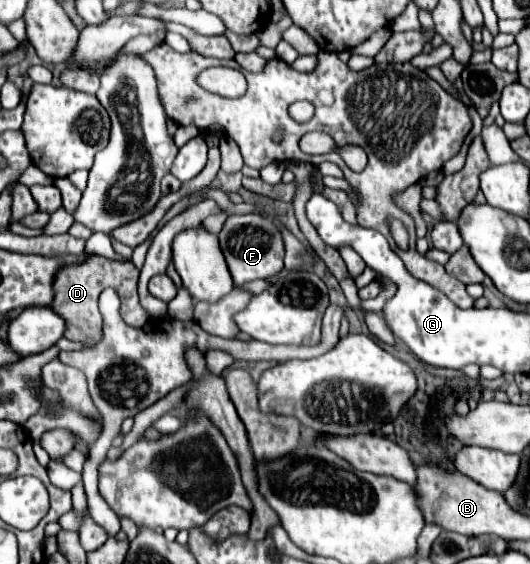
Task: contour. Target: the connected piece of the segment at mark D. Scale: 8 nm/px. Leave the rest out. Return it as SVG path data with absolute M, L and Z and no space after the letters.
M92 255L82 265L70 265L70 269L62 269L62 271L64 273L58 275L58 281L54 281L56 299L54 305L50 307L58 309L58 313L62 313L62 317L70 321L70 329L66 329L66 339L82 343L84 349L90 349L102 341L102 315L98 311L98 295L106 287L114 287L118 291L122 307L125 307L127 322L132 323L134 320L134 325L140 328L150 319L150 315L146 315L146 309L138 301L138 291L136 291L138 269L134 267L134 263L120 263L120 261L110 261L106 257Z

